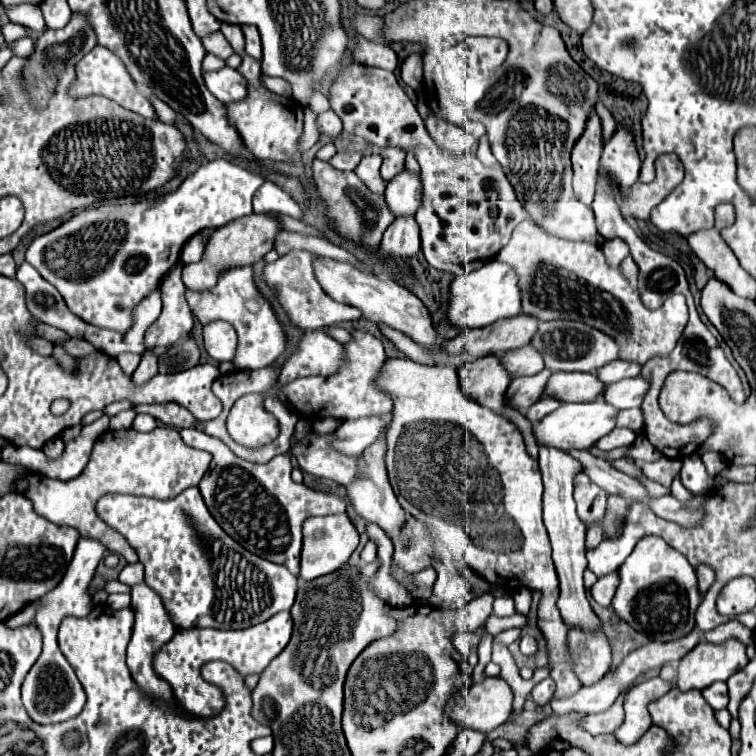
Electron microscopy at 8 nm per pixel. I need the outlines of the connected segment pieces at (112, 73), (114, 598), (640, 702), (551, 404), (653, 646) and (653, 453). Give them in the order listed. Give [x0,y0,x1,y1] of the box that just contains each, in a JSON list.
[[71,46,155,118],[107,594,131,610],[613,676,671,744],[527,396,561,424],[551,630,699,714],[627,436,661,464]]

